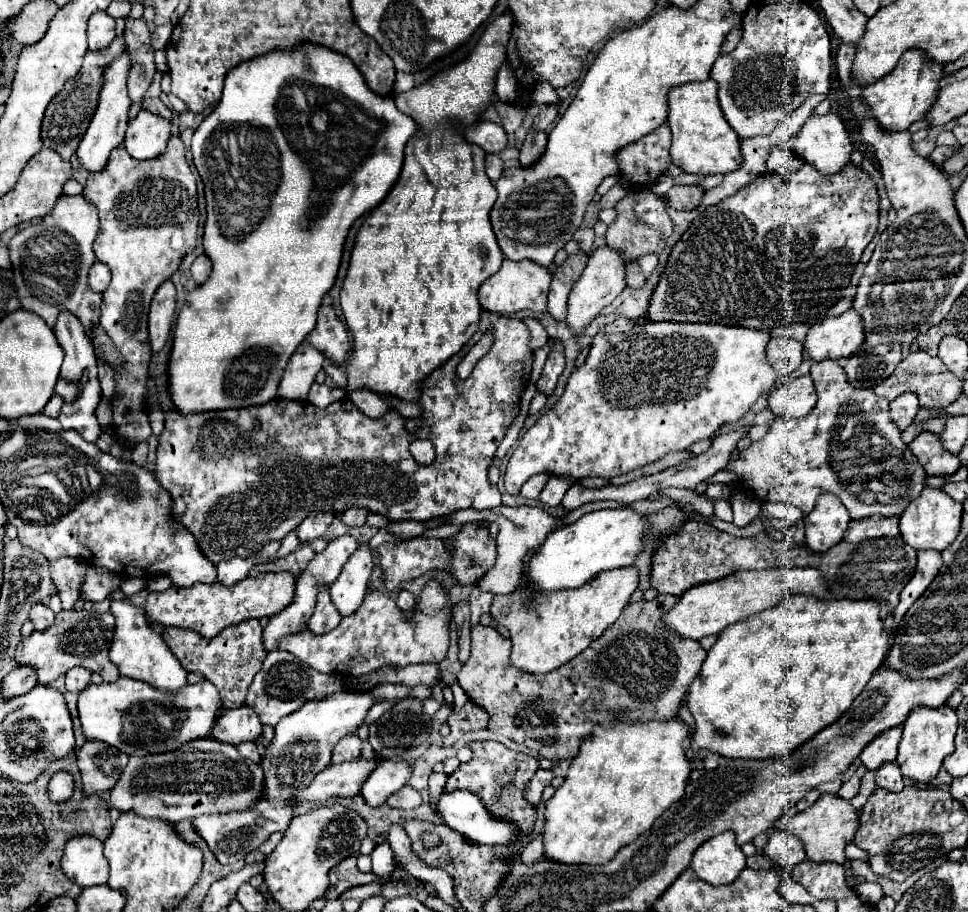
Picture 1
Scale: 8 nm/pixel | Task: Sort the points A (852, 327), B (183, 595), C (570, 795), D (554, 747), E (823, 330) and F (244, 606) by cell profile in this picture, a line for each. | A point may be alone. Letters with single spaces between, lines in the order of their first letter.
A E
B F
C
D

